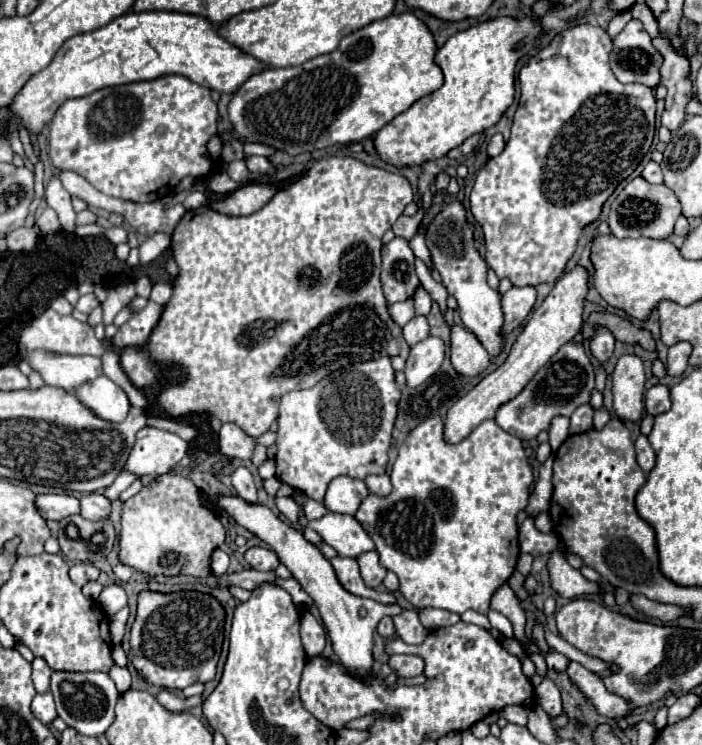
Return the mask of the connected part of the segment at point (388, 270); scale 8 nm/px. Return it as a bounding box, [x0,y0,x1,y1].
[382,236,420,304]

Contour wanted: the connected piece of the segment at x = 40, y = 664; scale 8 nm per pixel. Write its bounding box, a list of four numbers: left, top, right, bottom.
[32,656,52,692]

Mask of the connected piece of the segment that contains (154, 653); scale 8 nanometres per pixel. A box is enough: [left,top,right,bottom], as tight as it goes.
[128,590,224,690]

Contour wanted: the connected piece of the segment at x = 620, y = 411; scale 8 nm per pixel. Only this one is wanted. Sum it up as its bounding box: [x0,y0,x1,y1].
[612,354,644,420]

